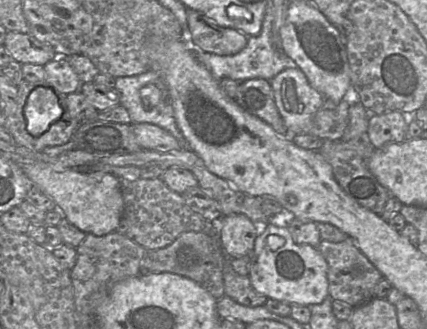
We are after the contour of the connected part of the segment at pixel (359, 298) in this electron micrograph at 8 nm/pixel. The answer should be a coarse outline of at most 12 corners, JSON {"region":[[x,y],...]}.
{"region":[[351,238],[321,240],[332,300],[356,307],[383,276]]}

